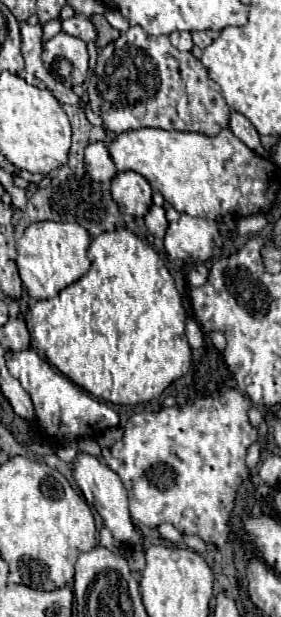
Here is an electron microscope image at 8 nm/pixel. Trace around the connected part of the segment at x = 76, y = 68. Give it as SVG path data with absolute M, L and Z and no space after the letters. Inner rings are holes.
M58 33L42 49L44 67L66 87L82 85L88 73L86 43L78 37Z

